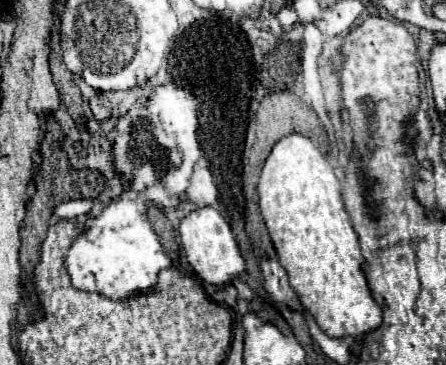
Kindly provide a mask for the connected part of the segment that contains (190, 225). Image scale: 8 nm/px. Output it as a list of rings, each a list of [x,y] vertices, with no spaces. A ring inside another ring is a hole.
[[[201,207],[185,215],[179,223],[179,239],[185,259],[205,283],[227,285],[233,281],[235,275],[243,275],[245,261],[239,253],[229,223],[221,217],[221,213],[215,207]]]

